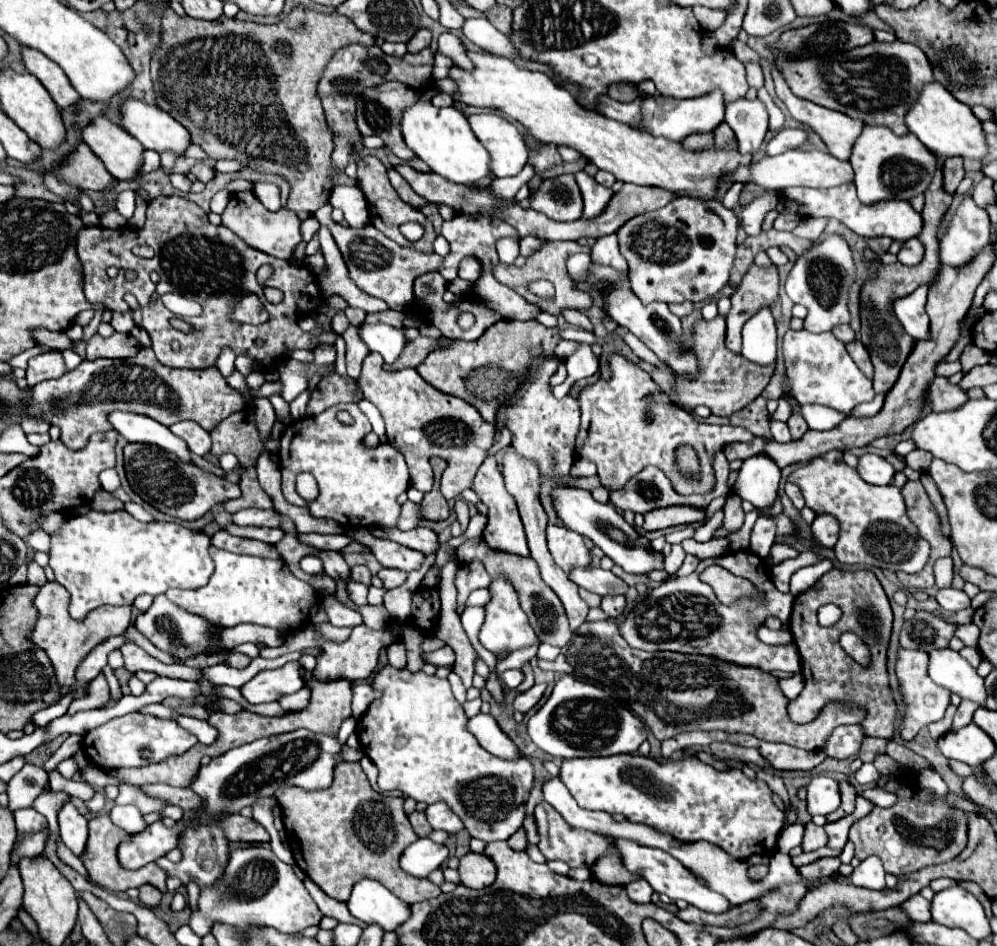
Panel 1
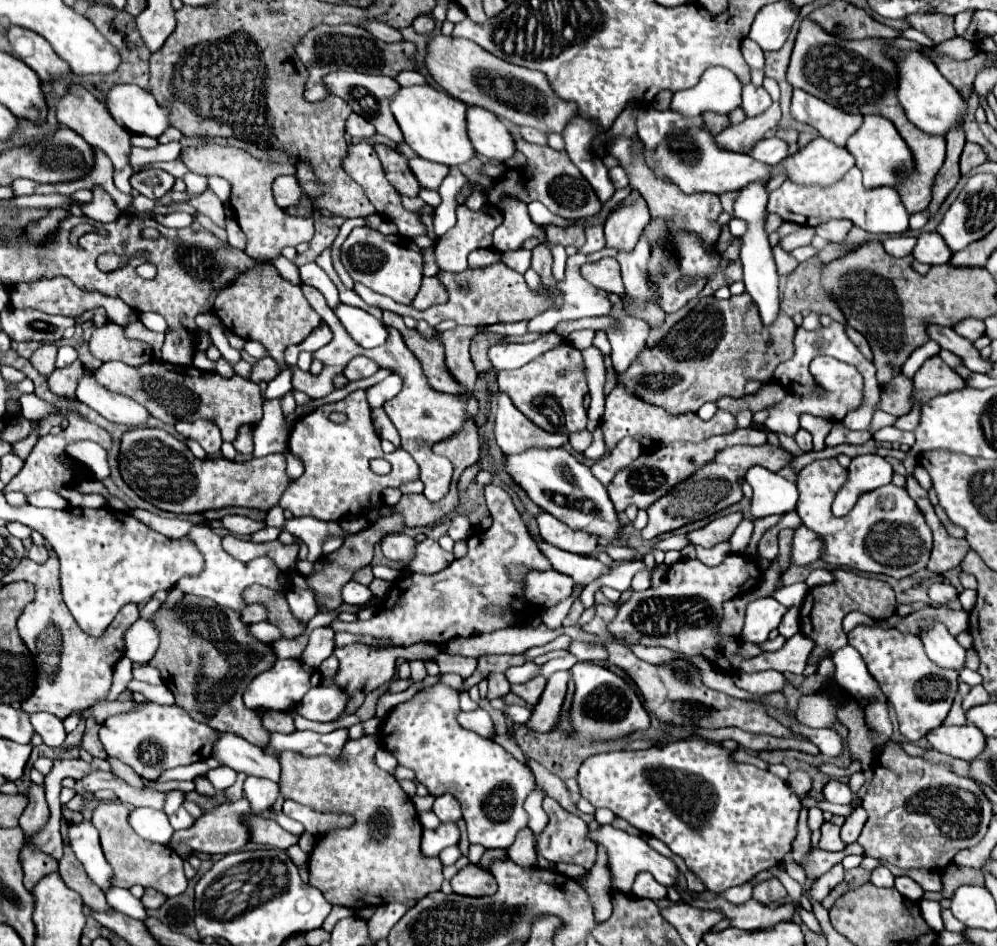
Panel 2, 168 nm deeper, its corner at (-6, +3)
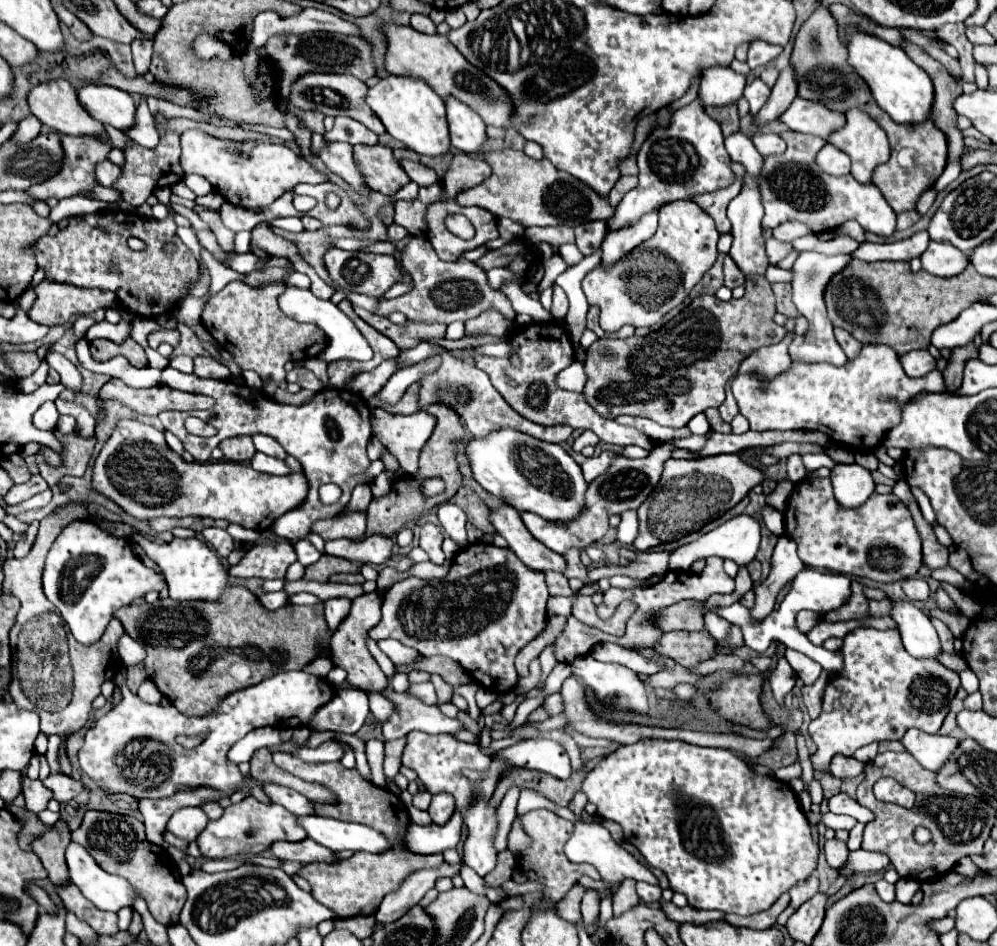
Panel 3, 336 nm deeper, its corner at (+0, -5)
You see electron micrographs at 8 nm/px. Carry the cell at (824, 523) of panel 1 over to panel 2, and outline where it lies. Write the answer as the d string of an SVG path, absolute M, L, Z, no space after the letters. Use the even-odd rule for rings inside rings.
M799 526L793 536L791 558L795 564L811 564L821 558L823 548L825 548L825 542L821 542L819 534L813 534L813 530Z

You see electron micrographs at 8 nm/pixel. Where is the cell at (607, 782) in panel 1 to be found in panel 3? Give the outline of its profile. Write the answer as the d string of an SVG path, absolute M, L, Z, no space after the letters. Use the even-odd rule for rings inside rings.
M643 738L635 744L629 746L619 746L615 752L611 752L607 758L603 758L583 780L581 790L587 794L587 798L597 804L597 814L605 820L613 820L617 824L621 824L625 840L631 842L641 854L643 858L649 862L649 866L659 868L665 872L665 876L669 878L669 888L673 892L681 892L689 906L699 908L699 910L721 910L721 912L731 912L731 914L739 914L739 916L751 916L755 912L763 912L769 910L773 906L773 902L779 900L781 894L789 892L793 886L797 886L799 882L807 880L811 874L815 874L817 870L817 858L819 858L819 844L813 840L811 836L811 824L807 820L807 816L803 814L799 800L795 796L795 792L791 790L791 786L787 782L779 782L773 776L761 776L751 772L751 768L737 758L731 750L719 750L719 748L701 748L701 746L693 746L681 740L657 740L657 738Z

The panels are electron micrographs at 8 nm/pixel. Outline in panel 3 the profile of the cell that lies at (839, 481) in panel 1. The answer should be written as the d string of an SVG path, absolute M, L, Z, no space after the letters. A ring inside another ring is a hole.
M805 478L787 500L785 534L797 542L799 558L811 568L875 582L901 582L921 568L921 538L911 512L893 494L871 494L865 504L845 508L835 500L829 480Z

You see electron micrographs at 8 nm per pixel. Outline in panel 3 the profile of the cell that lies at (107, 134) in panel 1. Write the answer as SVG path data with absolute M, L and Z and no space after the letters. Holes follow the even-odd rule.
M63 78L49 80L49 82L41 82L41 84L33 86L29 90L29 94L27 94L27 102L29 102L31 114L37 116L49 128L57 130L59 134L71 134L71 136L89 134L89 136L103 136L103 138L107 138L107 132L105 132L103 124L101 122L95 122L87 114L87 110L83 110L83 106L79 106L77 90L67 80L63 80Z

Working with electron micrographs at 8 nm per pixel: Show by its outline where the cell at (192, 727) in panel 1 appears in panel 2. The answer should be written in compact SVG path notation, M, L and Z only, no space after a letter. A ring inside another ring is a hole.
M217 732L219 738L213 748L213 758L221 764L233 768L235 772L245 772L251 776L263 776L273 782L279 782L279 760L261 754L257 746L251 746L247 740L231 732Z

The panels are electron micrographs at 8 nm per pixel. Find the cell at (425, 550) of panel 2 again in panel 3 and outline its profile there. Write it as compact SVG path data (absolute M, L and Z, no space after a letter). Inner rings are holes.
M423 524L421 534L419 534L419 546L429 554L433 564L443 564L445 554L441 550L443 544L443 532L435 524Z

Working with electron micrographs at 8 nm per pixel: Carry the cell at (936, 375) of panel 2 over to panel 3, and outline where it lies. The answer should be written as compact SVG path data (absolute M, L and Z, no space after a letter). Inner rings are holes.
M911 350L903 354L899 360L905 374L911 378L921 378L923 374L935 370L935 358L927 350Z

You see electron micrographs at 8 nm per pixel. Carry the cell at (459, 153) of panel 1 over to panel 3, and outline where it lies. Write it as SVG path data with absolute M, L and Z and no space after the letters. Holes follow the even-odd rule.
M387 76L381 78L375 86L371 86L365 94L367 106L379 116L385 130L395 138L401 140L409 150L425 154L425 156L439 156L449 152L449 134L447 134L447 118L443 98L439 98L425 80L421 78L407 78L407 76Z

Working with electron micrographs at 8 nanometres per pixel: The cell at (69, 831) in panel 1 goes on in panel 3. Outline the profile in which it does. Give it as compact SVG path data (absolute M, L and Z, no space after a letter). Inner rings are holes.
M71 842L65 852L69 878L79 886L83 896L91 900L99 910L119 912L121 908L133 908L139 892L121 876L111 876L79 846Z

